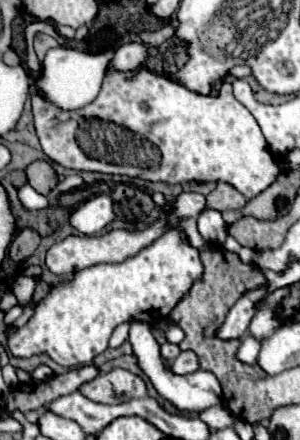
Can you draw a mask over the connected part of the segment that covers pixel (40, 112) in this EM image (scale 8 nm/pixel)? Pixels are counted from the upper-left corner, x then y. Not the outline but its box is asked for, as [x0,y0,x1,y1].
[32,69,280,199]

